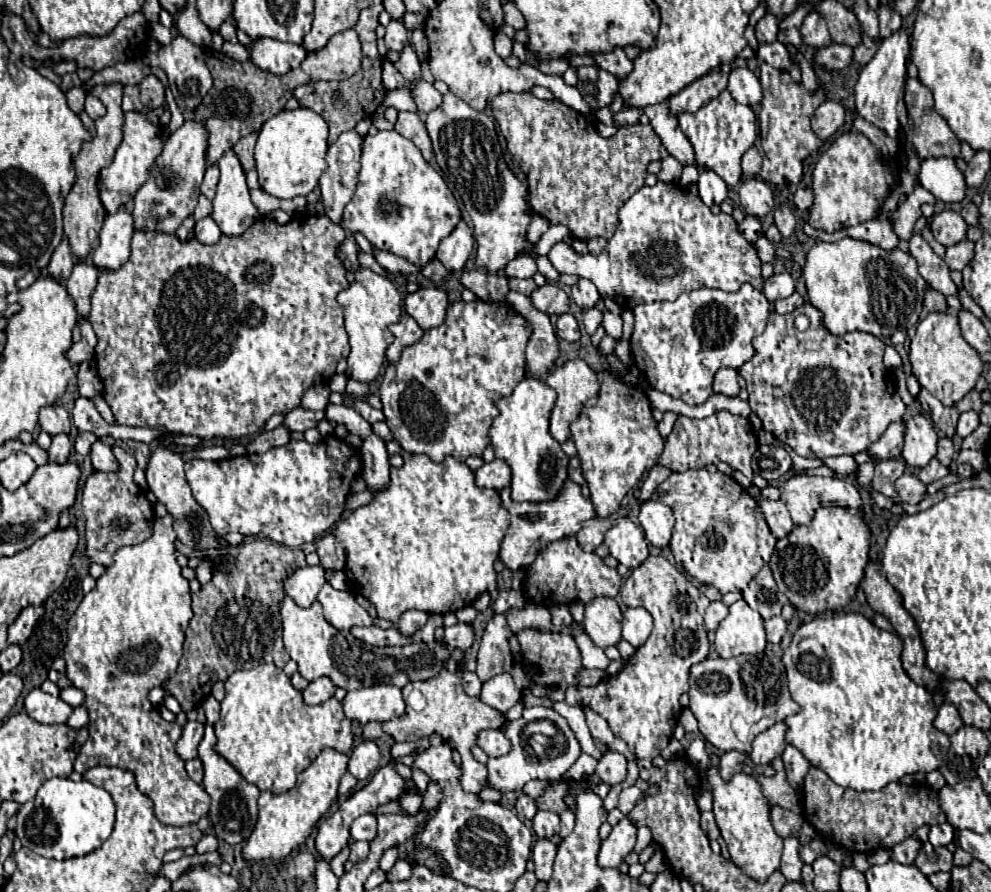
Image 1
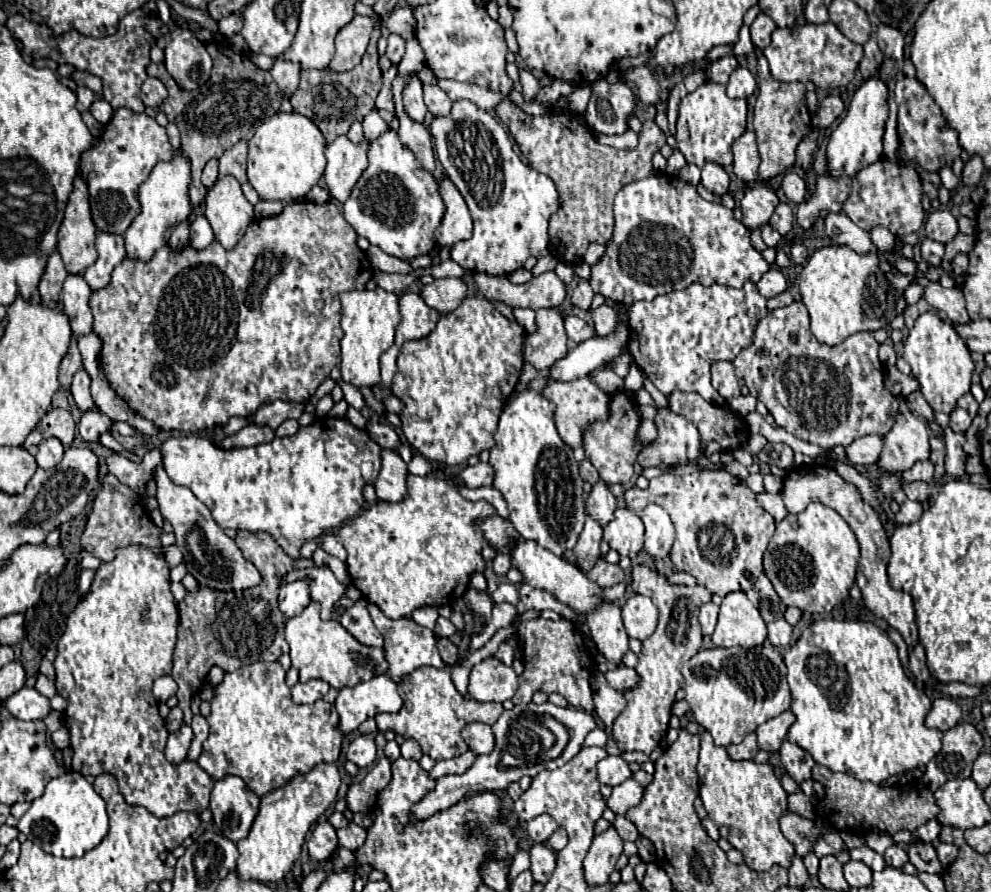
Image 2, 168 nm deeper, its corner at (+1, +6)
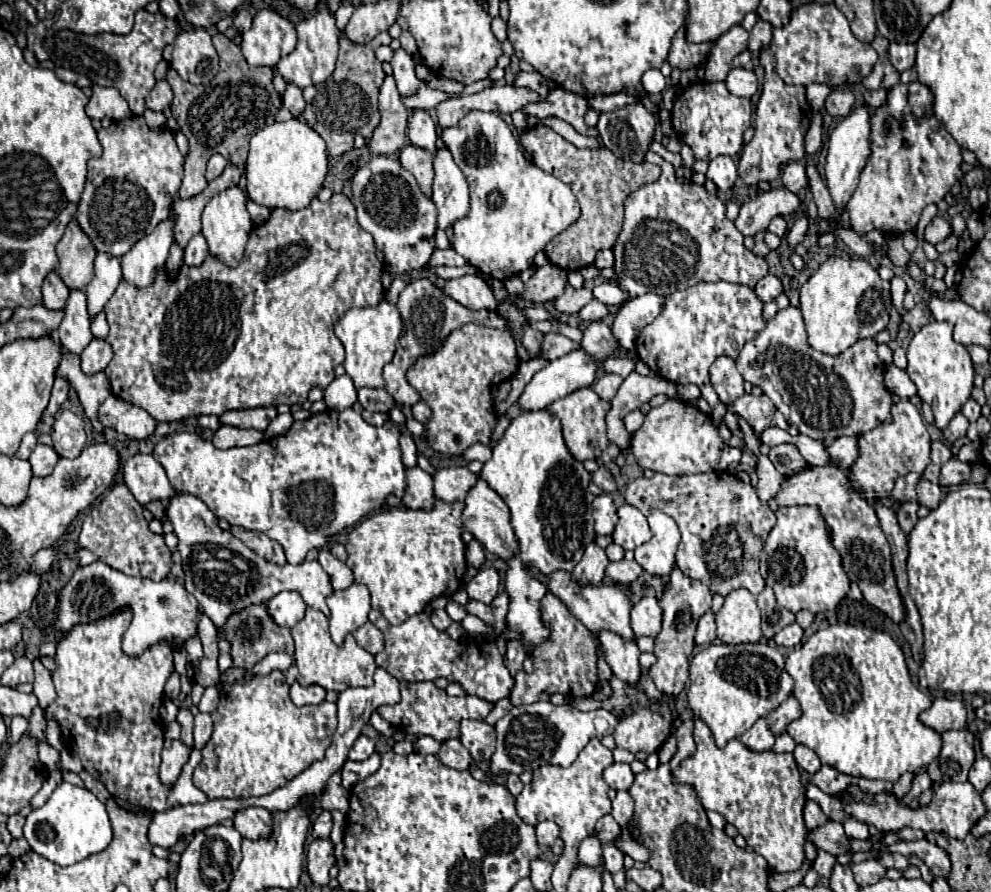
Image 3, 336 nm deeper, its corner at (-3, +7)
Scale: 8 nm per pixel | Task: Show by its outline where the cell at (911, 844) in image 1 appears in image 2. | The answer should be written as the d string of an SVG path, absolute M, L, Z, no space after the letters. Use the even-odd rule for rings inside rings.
M894 844L890 846L886 852L884 852L884 860L888 866L894 866L894 868L902 868L902 864L906 864L906 852Z

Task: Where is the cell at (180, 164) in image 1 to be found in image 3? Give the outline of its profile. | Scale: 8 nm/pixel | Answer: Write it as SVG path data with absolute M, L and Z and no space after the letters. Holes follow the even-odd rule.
M170 209L168 219L160 221L154 231L132 245L128 253L122 255L122 277L130 285L146 287L154 281L158 269L164 267L168 251L174 243L174 223L176 215Z

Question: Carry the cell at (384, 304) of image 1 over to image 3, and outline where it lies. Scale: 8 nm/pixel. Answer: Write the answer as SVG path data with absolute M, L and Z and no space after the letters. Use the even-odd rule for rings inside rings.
M382 299L374 307L362 307L362 309L352 307L336 323L334 331L336 331L336 337L344 343L344 349L346 349L344 369L346 369L346 375L354 381L356 389L384 387L382 369L386 363L392 361L396 351L396 341L402 331L402 319L400 319L398 307L386 299Z

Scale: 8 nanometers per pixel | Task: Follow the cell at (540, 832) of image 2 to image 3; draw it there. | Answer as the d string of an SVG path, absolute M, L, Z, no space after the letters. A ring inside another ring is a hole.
M540 821L536 825L536 837L538 837L538 843L540 845L546 845L546 847L552 847L554 841L560 837L560 827L554 823L554 821Z

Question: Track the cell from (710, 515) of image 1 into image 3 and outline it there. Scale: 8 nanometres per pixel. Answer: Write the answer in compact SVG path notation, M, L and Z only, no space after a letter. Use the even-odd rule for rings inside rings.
M716 471L698 475L654 473L652 479L634 479L624 499L644 515L648 515L650 509L660 509L678 523L682 541L676 553L676 567L690 579L702 581L722 597L740 587L754 595L764 589L758 561L764 541L776 525L776 515L768 503L758 499L752 485L742 483L732 473Z

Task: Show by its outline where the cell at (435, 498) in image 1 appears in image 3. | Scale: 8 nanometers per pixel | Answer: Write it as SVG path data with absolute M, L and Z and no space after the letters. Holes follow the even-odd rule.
M434 499L432 509L406 509L394 507L388 511L378 511L360 521L346 537L348 565L354 571L354 581L368 587L372 595L372 607L382 611L382 615L392 623L400 625L408 617L422 613L426 605L436 597L452 597L462 585L466 575L466 543L462 539L464 501L444 503Z

